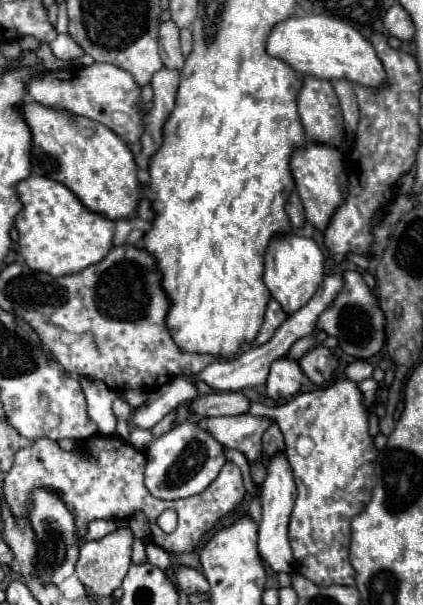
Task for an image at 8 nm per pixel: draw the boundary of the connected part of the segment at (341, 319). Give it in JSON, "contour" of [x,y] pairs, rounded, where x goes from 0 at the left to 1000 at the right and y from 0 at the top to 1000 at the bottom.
{"contour":[[[818,446],[813,450],[813,476],[809,483],[790,493],[790,499],[757,519],[752,532],[747,532],[745,545],[730,555],[719,555],[709,562],[700,562],[681,582],[686,595],[709,595],[723,582],[733,582],[747,572],[747,554],[754,547],[771,545],[775,555],[799,562],[799,572],[813,585],[837,588],[837,592],[856,592],[870,595],[879,588],[889,588],[903,572],[913,569],[913,536],[908,536],[908,516],[894,506],[894,496],[884,489],[884,483],[870,476],[870,469],[861,466],[861,460],[846,450]]]}

